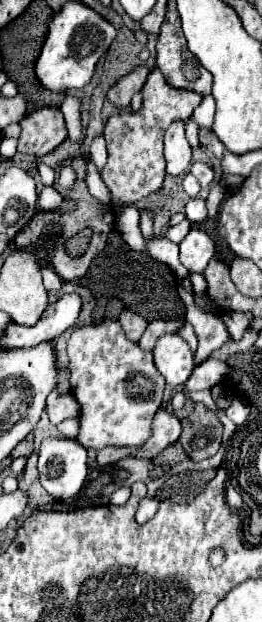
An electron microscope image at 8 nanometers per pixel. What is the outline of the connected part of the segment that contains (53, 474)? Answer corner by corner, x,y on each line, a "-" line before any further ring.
45,439
37,469
49,495
61,501
73,499
87,479
87,451
75,439

